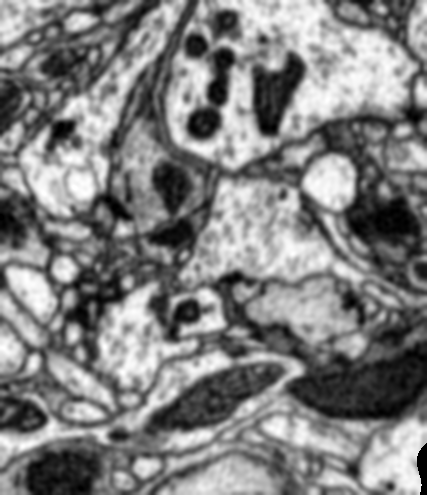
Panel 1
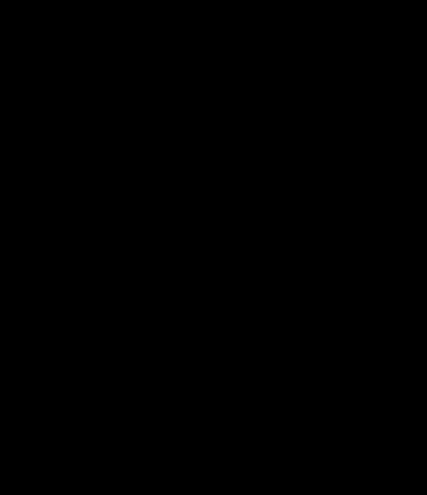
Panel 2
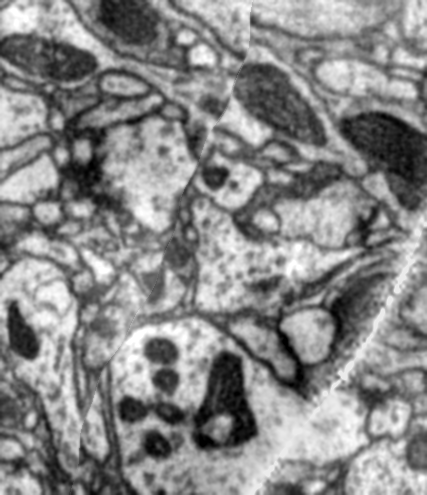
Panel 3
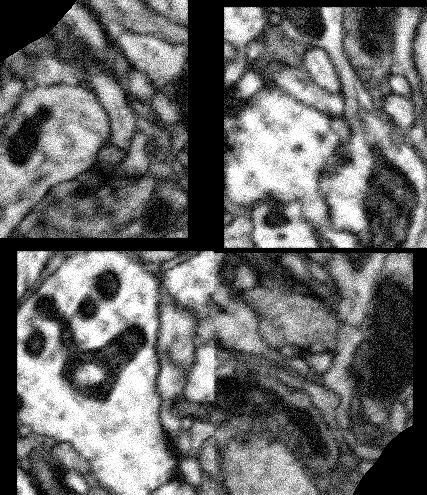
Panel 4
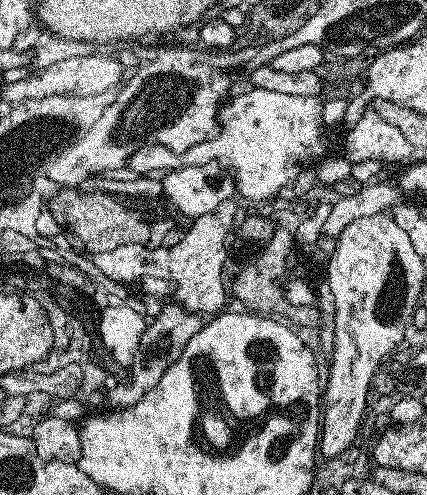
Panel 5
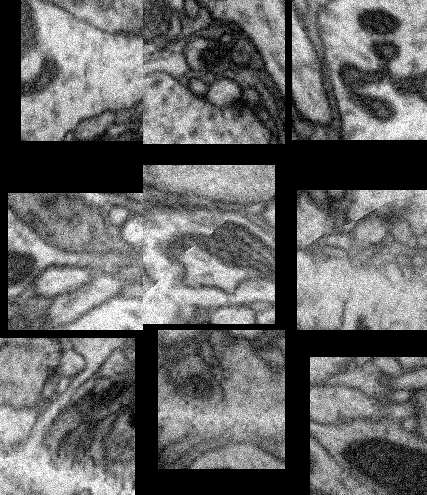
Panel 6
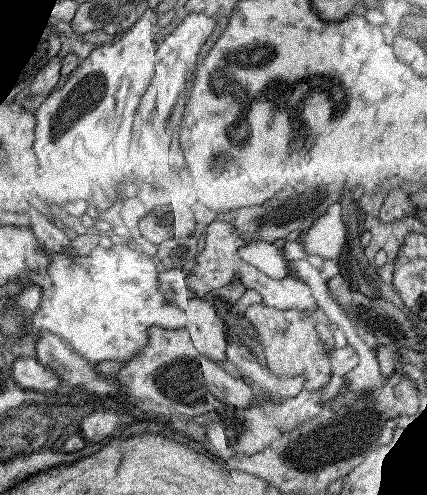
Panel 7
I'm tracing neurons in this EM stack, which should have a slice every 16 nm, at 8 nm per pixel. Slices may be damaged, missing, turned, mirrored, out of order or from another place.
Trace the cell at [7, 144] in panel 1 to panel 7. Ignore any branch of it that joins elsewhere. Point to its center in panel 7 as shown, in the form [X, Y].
[47, 79]

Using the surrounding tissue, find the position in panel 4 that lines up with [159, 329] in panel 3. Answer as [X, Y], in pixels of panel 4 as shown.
[125, 267]

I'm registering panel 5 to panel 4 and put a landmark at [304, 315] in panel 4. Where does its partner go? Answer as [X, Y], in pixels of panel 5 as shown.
[95, 210]

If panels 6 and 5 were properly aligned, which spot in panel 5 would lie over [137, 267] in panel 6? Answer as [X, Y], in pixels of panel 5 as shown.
[230, 66]

